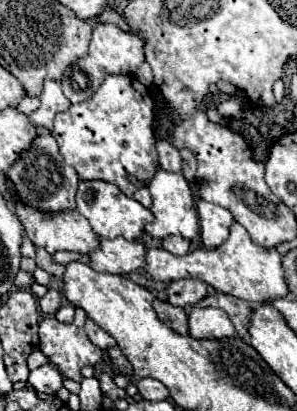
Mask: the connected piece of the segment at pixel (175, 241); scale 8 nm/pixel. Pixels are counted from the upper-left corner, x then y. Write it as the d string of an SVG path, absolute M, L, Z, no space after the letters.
M171 235L171 237L165 237L163 239L163 249L171 251L173 255L185 255L191 247L191 241L181 237L181 235Z

